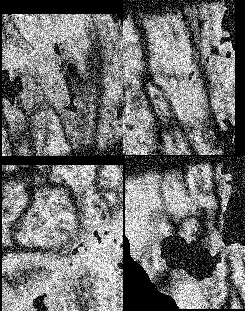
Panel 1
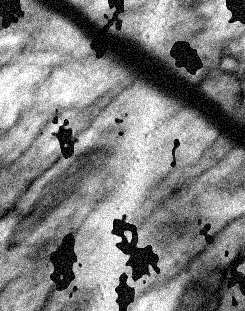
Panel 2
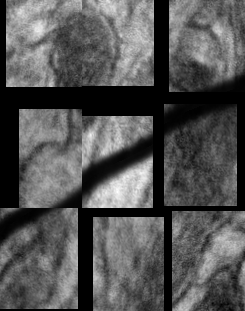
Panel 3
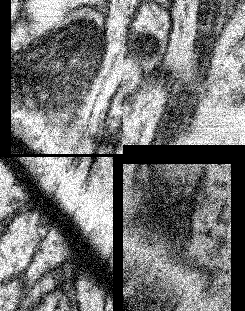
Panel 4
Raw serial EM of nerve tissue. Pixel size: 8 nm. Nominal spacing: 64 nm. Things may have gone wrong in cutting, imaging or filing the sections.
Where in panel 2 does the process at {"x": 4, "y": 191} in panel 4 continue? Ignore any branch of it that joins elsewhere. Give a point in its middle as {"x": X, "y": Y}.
{"x": 74, "y": 85}

